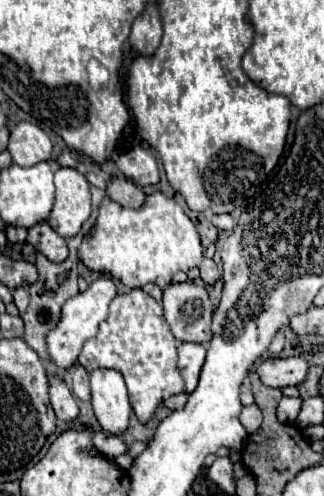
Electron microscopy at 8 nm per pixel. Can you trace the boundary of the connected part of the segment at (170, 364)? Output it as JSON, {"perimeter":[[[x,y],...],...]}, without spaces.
{"perimeter":[[[133,289],[129,293],[117,295],[109,305],[109,317],[99,325],[99,331],[93,339],[89,339],[79,355],[79,363],[85,367],[87,373],[93,373],[95,369],[115,369],[123,375],[125,385],[129,389],[129,401],[133,407],[135,417],[145,425],[157,411],[157,407],[163,405],[165,399],[183,393],[183,379],[177,367],[177,339],[169,331],[169,325],[163,317],[163,307],[147,295],[143,289]]]}

